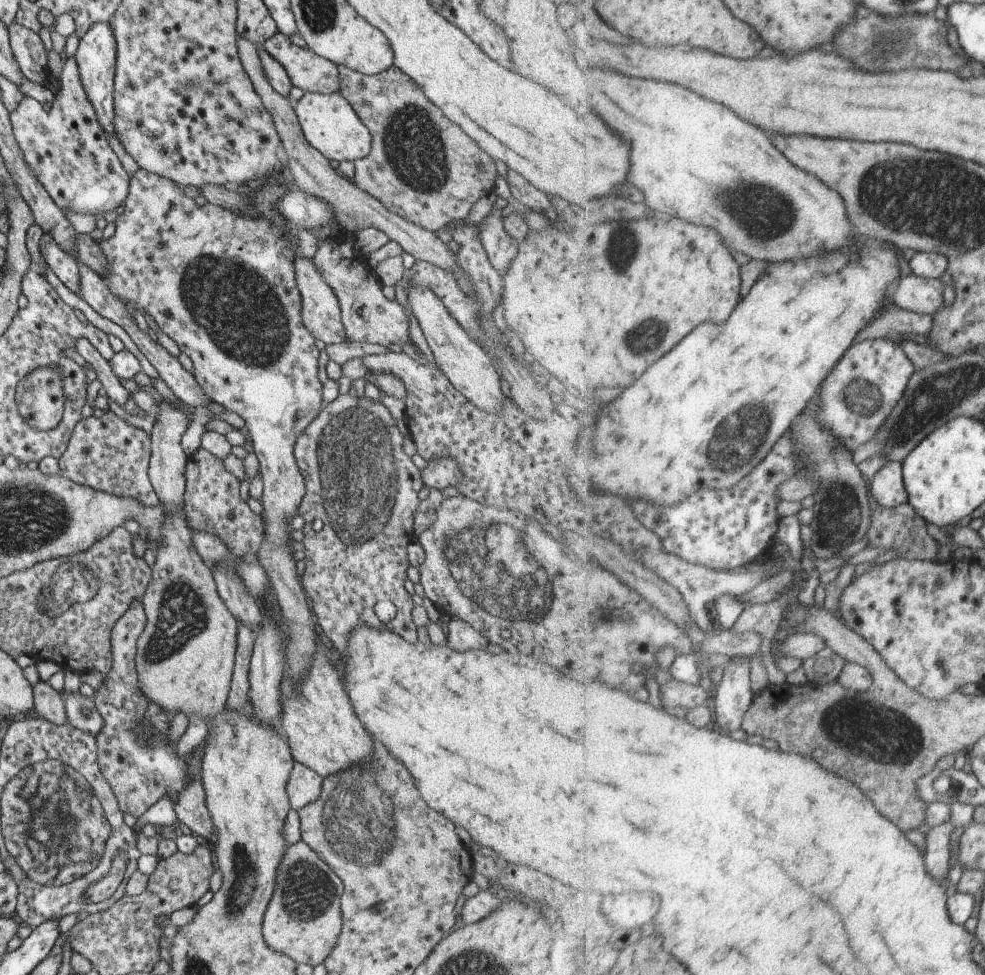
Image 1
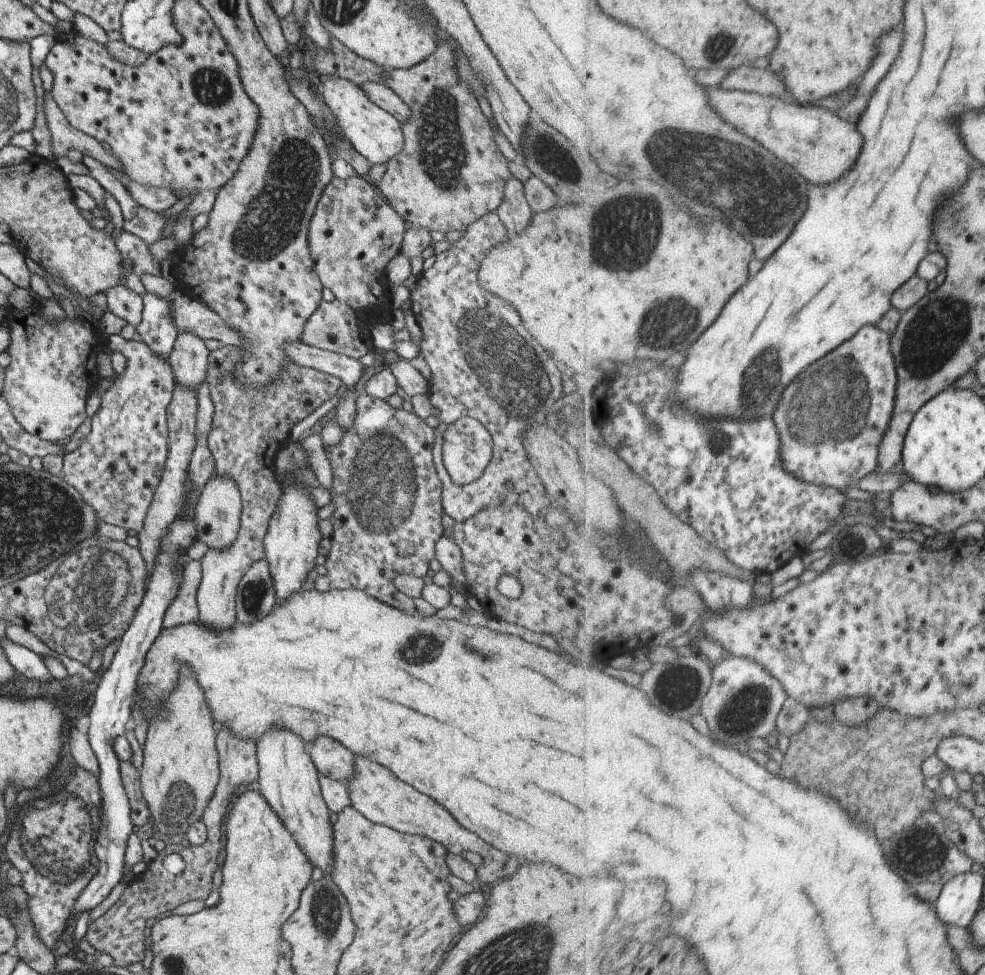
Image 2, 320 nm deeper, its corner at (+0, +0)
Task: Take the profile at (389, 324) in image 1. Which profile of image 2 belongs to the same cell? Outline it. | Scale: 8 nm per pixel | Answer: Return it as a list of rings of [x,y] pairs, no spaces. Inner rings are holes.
[[[333,175],[321,191],[308,224],[307,244],[314,272],[322,286],[329,288],[329,292],[332,292],[337,300],[343,302],[343,296],[347,294],[349,296],[347,306],[354,309],[358,315],[362,315],[365,320],[373,321],[375,310],[377,312],[379,308],[389,310],[389,298],[383,296],[387,287],[384,271],[389,260],[399,253],[404,231],[403,220],[385,203],[374,186],[358,175],[346,179],[339,179]]]

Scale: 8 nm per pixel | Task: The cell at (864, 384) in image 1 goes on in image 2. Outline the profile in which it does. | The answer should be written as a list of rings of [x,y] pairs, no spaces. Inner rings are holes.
[[[878,325],[864,326],[852,339],[810,364],[785,388],[772,418],[780,432],[782,463],[791,476],[845,492],[878,470],[880,444],[896,407],[898,372],[893,339],[893,335]]]

